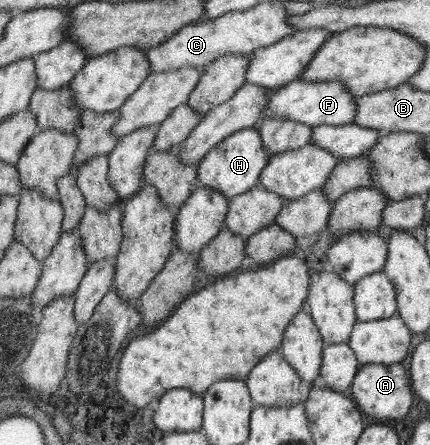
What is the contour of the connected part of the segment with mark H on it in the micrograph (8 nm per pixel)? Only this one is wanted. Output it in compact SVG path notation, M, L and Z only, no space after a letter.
M246 128L219 142L198 165L198 181L200 185L213 188L223 193L227 199L245 194L246 191L259 185L262 171L273 157L262 142L262 134L257 128Z

